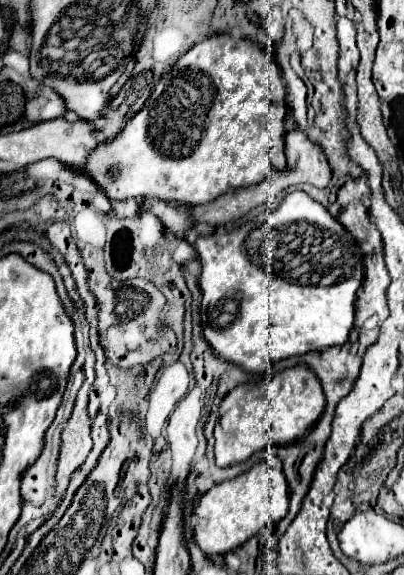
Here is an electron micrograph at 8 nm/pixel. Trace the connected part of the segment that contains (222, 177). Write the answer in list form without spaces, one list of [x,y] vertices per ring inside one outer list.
[[[213,35],[207,37],[205,41],[197,43],[193,49],[189,49],[189,53],[185,53],[177,65],[171,67],[169,73],[165,73],[161,77],[161,81],[153,87],[151,97],[145,101],[143,109],[125,125],[125,129],[111,141],[111,143],[101,143],[97,145],[97,149],[93,149],[93,153],[87,157],[85,169],[83,173],[87,177],[91,177],[109,199],[161,199],[161,201],[177,201],[181,205],[201,205],[207,201],[213,201],[217,195],[223,195],[229,189],[243,189],[249,185],[257,185],[263,181],[263,177],[267,177],[275,167],[277,167],[277,159],[283,159],[283,137],[285,137],[285,85],[283,85],[283,75],[281,75],[281,67],[277,65],[277,61],[267,55],[259,45],[247,41],[247,39],[239,39],[233,41],[229,35]]]

